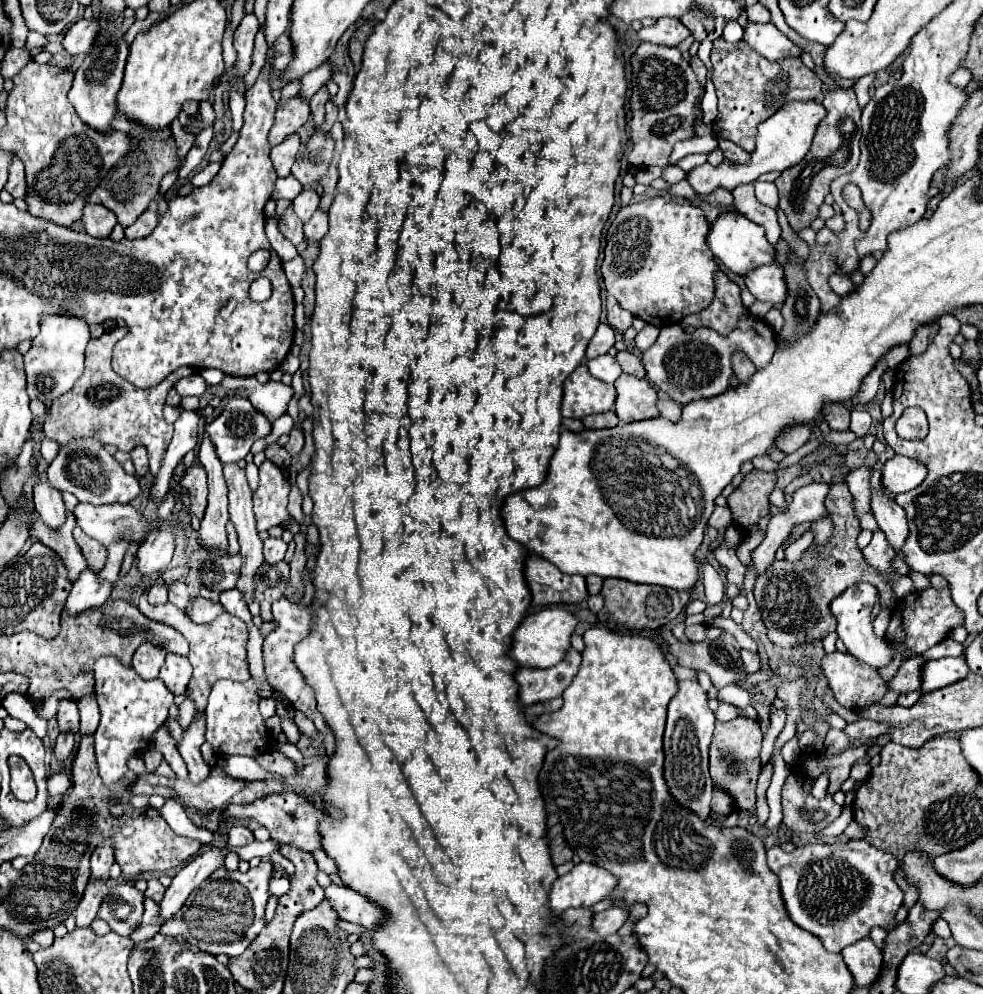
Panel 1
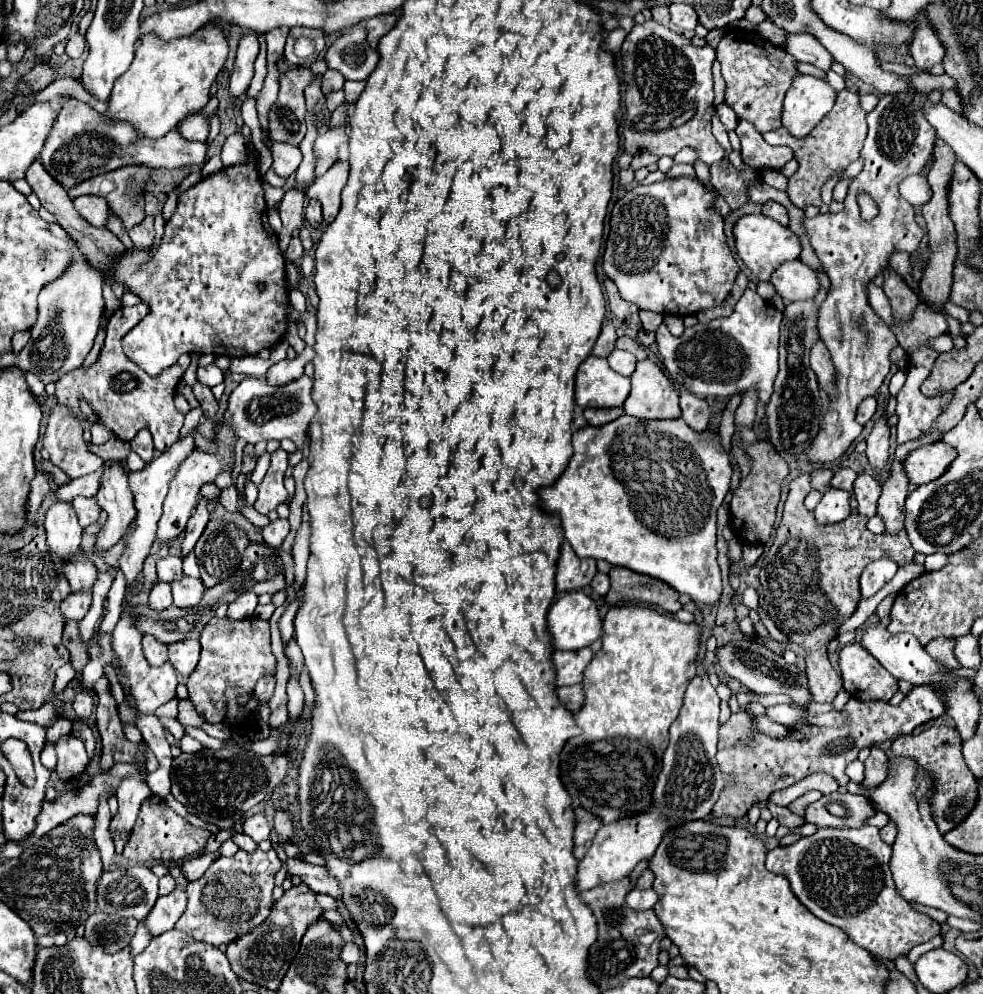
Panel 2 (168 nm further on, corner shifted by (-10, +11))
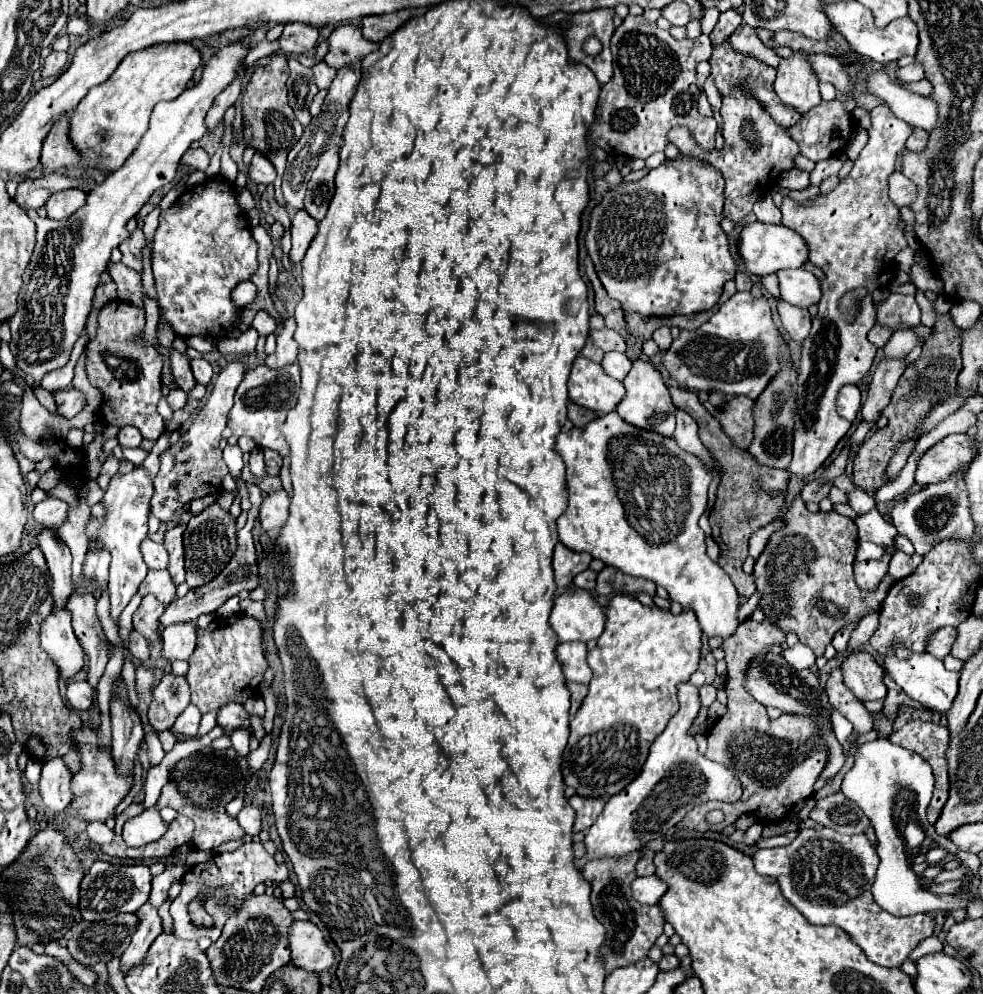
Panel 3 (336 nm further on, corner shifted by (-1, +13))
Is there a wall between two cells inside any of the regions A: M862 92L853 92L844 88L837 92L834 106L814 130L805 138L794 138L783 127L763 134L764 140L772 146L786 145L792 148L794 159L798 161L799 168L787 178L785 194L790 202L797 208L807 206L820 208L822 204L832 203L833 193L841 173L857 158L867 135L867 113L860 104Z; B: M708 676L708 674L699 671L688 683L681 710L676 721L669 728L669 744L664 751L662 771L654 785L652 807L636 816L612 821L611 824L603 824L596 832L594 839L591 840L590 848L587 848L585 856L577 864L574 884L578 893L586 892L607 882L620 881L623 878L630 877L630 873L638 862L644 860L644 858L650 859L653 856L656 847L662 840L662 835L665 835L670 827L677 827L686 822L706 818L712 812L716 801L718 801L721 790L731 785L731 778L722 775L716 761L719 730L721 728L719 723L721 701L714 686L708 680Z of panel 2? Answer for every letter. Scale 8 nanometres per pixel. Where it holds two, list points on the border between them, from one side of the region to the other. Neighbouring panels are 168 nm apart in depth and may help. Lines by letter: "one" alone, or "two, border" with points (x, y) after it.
A: two, border (840, 173), (837, 172), (821, 188), (820, 197), (823, 202)
B: one

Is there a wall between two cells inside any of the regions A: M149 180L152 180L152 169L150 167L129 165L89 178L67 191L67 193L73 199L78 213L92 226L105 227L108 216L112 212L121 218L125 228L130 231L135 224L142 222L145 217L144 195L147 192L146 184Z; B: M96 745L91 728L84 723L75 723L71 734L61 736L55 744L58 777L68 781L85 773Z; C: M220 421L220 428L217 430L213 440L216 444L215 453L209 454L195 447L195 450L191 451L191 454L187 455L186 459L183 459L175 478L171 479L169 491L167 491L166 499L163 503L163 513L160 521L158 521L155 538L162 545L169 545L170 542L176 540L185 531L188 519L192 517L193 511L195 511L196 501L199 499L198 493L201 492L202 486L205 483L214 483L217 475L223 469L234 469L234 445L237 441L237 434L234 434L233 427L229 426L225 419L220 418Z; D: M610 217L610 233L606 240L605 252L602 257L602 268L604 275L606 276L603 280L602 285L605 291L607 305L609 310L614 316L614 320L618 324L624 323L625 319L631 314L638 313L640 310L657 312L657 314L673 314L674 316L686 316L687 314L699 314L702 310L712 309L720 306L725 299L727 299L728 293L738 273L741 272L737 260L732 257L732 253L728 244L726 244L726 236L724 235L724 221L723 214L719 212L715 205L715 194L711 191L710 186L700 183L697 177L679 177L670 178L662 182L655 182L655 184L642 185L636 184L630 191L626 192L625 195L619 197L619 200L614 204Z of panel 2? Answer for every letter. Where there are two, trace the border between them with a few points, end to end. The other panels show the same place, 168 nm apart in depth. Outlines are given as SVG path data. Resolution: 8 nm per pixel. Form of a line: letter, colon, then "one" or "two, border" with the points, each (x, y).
A: two, border (72, 198), (84, 194), (98, 195), (105, 199), (111, 211)
B: two, border (71, 733), (85, 747), (89, 758)
C: one
D: two, border (606, 277), (617, 286), (619, 294), (624, 299), (634, 303), (640, 309)

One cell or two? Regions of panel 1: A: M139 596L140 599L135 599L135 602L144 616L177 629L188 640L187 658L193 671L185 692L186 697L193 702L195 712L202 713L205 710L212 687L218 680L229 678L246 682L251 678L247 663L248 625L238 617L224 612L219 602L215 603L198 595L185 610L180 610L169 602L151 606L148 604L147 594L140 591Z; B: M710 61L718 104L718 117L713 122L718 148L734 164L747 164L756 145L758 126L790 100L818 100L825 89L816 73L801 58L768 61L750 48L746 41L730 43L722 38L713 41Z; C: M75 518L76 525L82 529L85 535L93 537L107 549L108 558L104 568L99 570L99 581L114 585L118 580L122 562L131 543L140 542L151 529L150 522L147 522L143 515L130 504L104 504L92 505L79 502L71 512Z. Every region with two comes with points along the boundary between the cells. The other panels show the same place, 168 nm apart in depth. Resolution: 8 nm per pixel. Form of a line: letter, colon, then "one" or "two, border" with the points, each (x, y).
A: two, border (185, 610), (187, 618), (196, 623), (211, 621), (224, 612)
B: two, border (718, 138), (722, 137), (732, 140), (750, 152)
C: one

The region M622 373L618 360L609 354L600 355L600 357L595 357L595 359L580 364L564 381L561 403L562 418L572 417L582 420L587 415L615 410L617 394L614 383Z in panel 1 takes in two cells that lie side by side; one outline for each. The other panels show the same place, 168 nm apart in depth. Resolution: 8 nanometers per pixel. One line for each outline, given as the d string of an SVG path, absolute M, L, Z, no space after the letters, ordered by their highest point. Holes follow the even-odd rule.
M609 354L600 355L600 357L595 357L595 359L587 360L585 364L593 377L606 383L614 384L616 379L623 373L618 364L618 360Z
M583 362L564 381L562 418L582 420L587 415L615 410L616 399L614 384L593 377Z

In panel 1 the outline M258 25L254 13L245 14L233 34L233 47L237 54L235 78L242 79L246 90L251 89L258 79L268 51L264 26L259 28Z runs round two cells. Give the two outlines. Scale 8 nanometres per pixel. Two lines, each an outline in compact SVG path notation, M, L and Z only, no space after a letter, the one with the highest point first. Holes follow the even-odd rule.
M254 13L244 15L242 22L237 26L233 34L233 47L236 50L235 63L236 79L243 79L251 65L251 57L254 49L255 36L258 33L258 18Z
M264 26L258 29L255 36L255 45L251 57L251 65L248 73L242 77L246 90L251 89L262 71L265 63L266 51L268 51L268 43L266 43L266 36L264 35Z

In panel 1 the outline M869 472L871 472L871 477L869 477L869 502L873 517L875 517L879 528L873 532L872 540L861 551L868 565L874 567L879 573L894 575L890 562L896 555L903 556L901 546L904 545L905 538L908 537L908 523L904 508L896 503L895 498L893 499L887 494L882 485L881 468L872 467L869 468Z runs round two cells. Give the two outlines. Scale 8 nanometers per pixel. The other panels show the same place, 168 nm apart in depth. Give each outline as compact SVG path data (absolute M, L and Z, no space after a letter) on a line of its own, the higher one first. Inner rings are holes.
M869 468L869 502L878 527L886 534L886 538L892 544L899 556L901 546L908 537L909 529L904 508L891 498L882 485L881 468Z
M880 528L873 532L872 540L861 551L868 565L874 567L879 573L894 575L890 562L897 553L886 538L886 534Z

